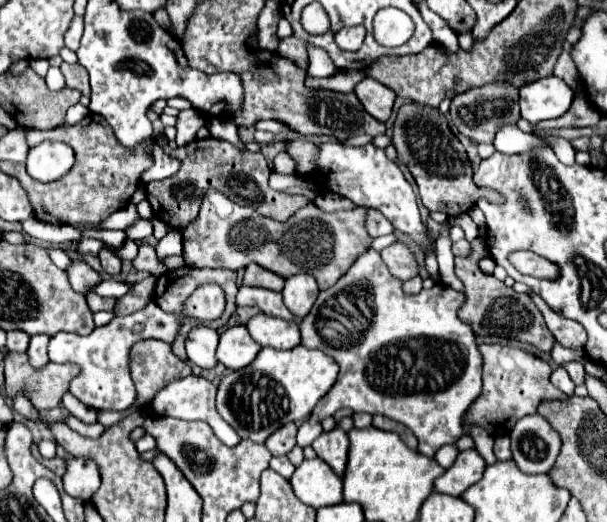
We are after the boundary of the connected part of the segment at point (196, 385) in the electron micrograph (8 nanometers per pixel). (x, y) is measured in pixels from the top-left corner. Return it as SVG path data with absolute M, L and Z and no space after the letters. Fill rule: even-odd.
M194 374L186 376L186 378L172 380L168 386L164 386L148 404L148 410L152 410L152 414L156 416L172 416L187 421L202 420L208 422L214 430L214 434L226 444L226 446L236 446L240 442L240 436L236 434L236 430L222 420L222 416L216 410L216 386L212 382L208 382L206 378L198 378Z

